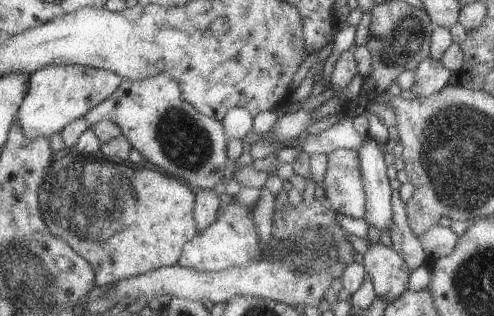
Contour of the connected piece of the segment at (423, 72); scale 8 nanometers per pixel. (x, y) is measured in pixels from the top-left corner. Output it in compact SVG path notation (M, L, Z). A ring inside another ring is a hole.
M431 57L426 58L414 72L414 86L411 89L414 98L438 93L449 84L450 76L451 71L444 68L440 61Z

